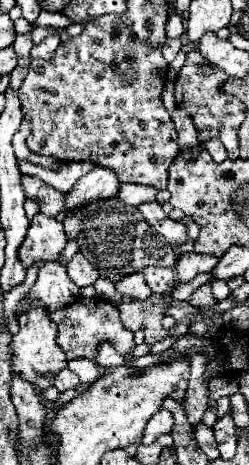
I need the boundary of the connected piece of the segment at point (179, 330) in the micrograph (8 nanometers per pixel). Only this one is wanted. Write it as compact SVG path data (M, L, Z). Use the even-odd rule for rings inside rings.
M172 294L166 296L152 296L148 300L136 300L136 302L128 302L118 306L122 324L136 332L141 330L145 334L145 342L151 346L158 340L162 340L168 334L186 334L186 326L184 324L176 324L172 330L164 330L160 326L160 320L166 314L168 308L168 298Z

